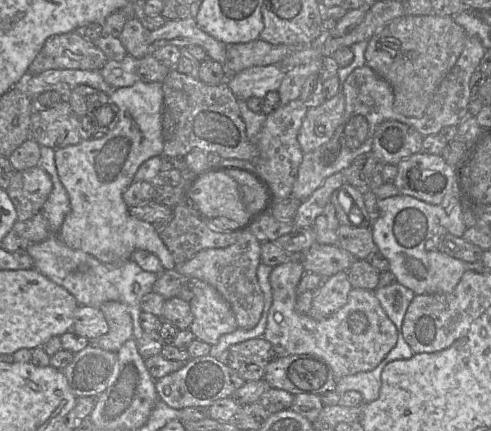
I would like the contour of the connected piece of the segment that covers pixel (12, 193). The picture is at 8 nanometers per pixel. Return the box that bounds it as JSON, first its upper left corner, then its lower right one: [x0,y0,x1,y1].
[6,165,52,220]

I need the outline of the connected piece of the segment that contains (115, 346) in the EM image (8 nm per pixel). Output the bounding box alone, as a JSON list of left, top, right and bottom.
[91,301,133,353]

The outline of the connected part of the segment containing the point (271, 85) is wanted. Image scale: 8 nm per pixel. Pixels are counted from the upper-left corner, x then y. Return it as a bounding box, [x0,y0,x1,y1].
[226,65,285,100]

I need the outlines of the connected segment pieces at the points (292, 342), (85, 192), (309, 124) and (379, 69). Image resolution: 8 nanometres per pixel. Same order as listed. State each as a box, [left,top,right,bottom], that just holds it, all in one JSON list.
[[263,256,398,384],[55,80,176,270],[297,91,344,154],[365,13,468,117]]

